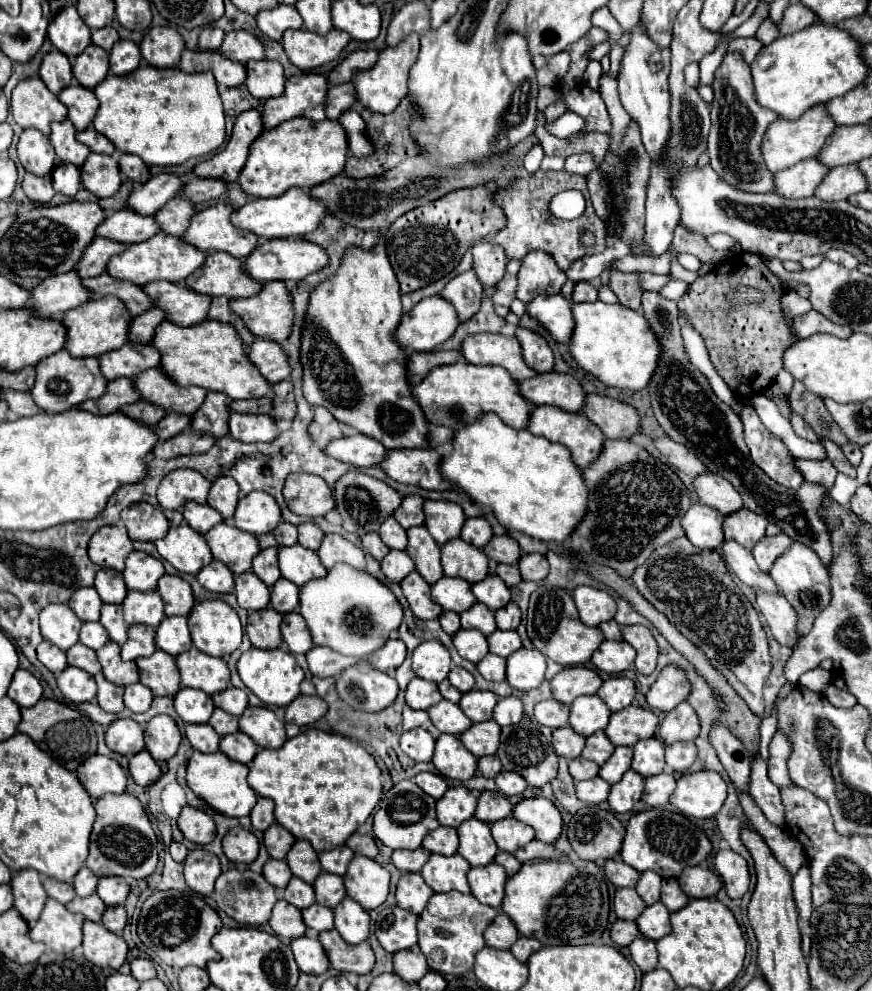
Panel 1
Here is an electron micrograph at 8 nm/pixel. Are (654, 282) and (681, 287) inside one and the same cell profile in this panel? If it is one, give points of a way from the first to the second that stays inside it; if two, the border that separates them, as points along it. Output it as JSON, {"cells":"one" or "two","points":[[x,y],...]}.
{"cells":"two","points":[[660,291],[662,290],[662,288],[664,288],[664,286],[667,286],[673,279]]}

